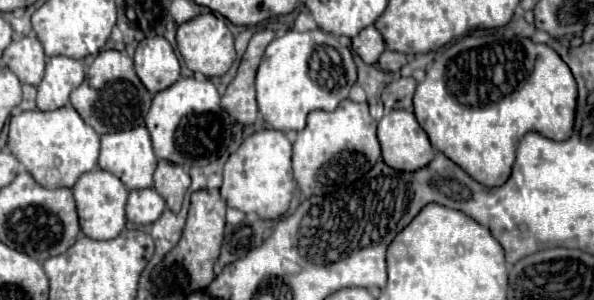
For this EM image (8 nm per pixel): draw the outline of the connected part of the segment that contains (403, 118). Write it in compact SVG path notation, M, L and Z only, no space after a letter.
M396 110L378 122L378 140L384 162L402 172L416 172L434 158L434 148L426 132L416 122L414 112Z

